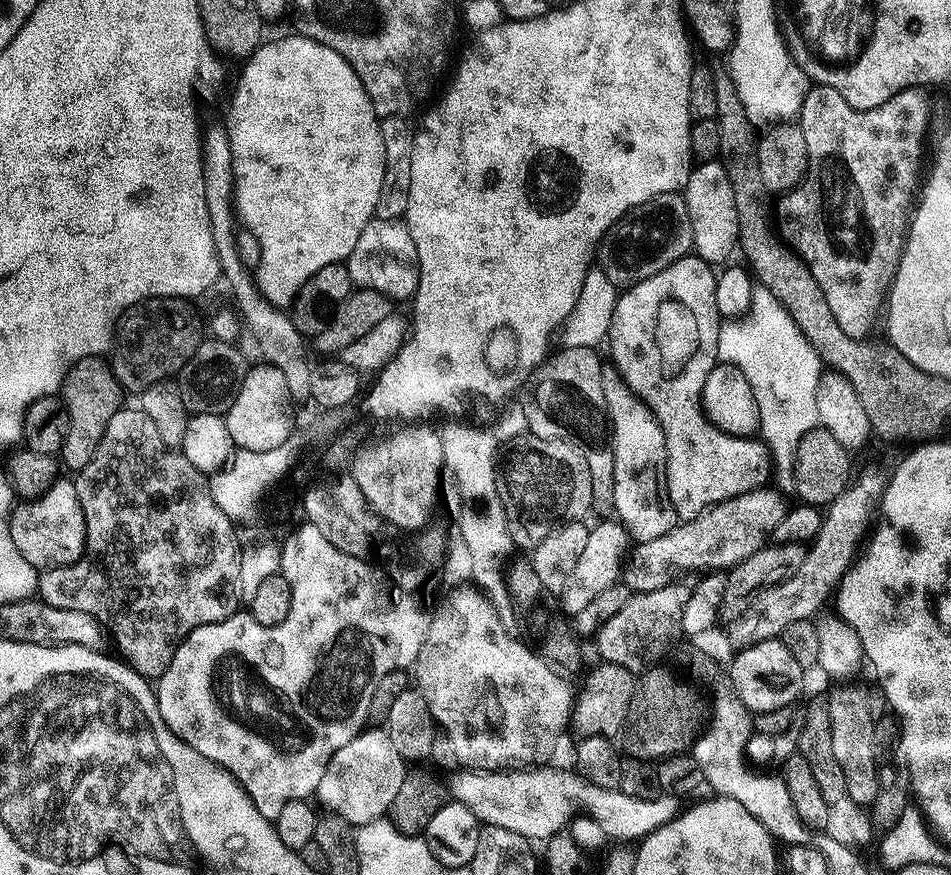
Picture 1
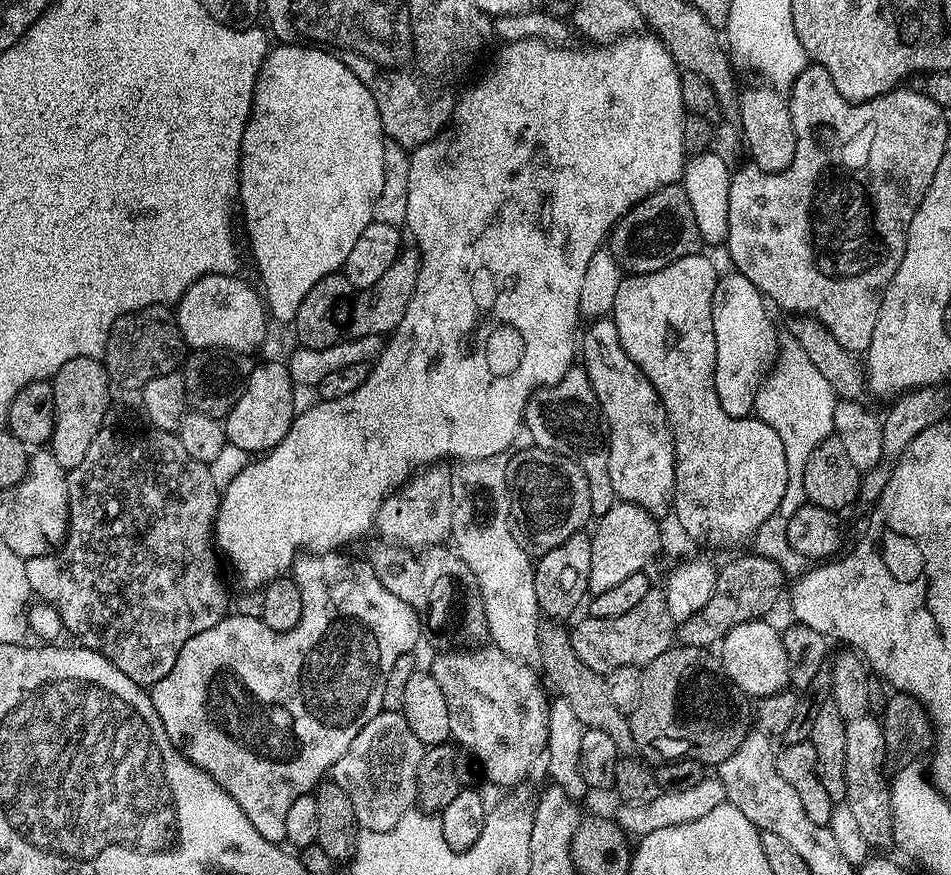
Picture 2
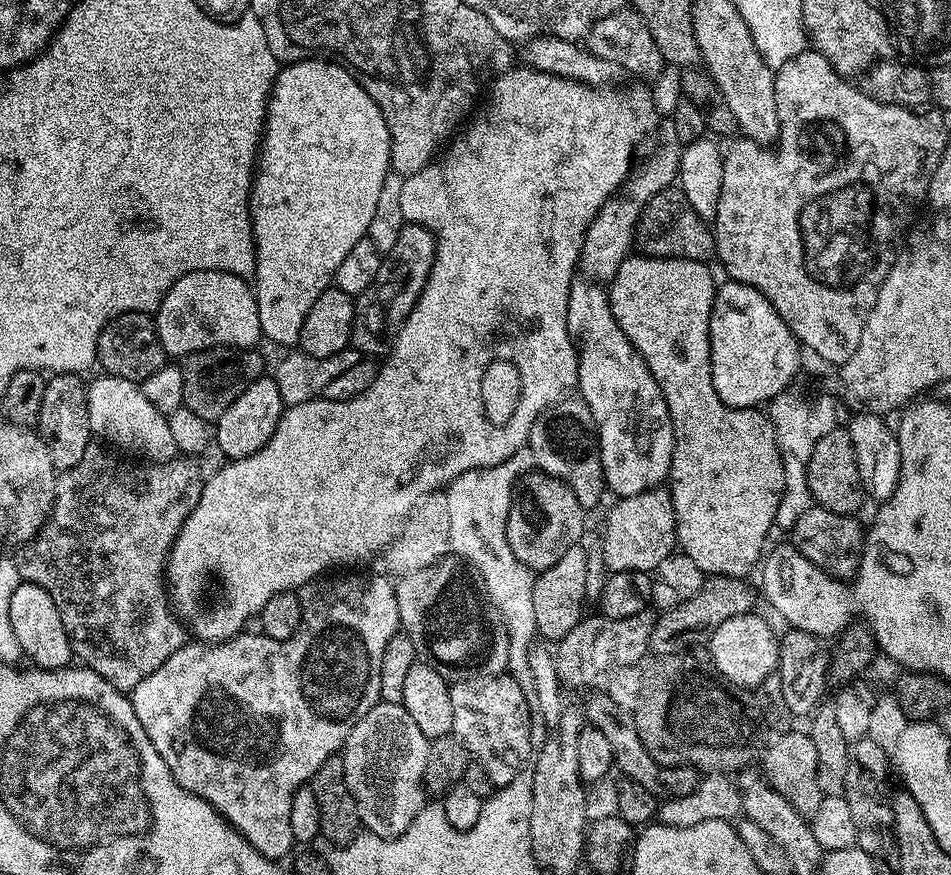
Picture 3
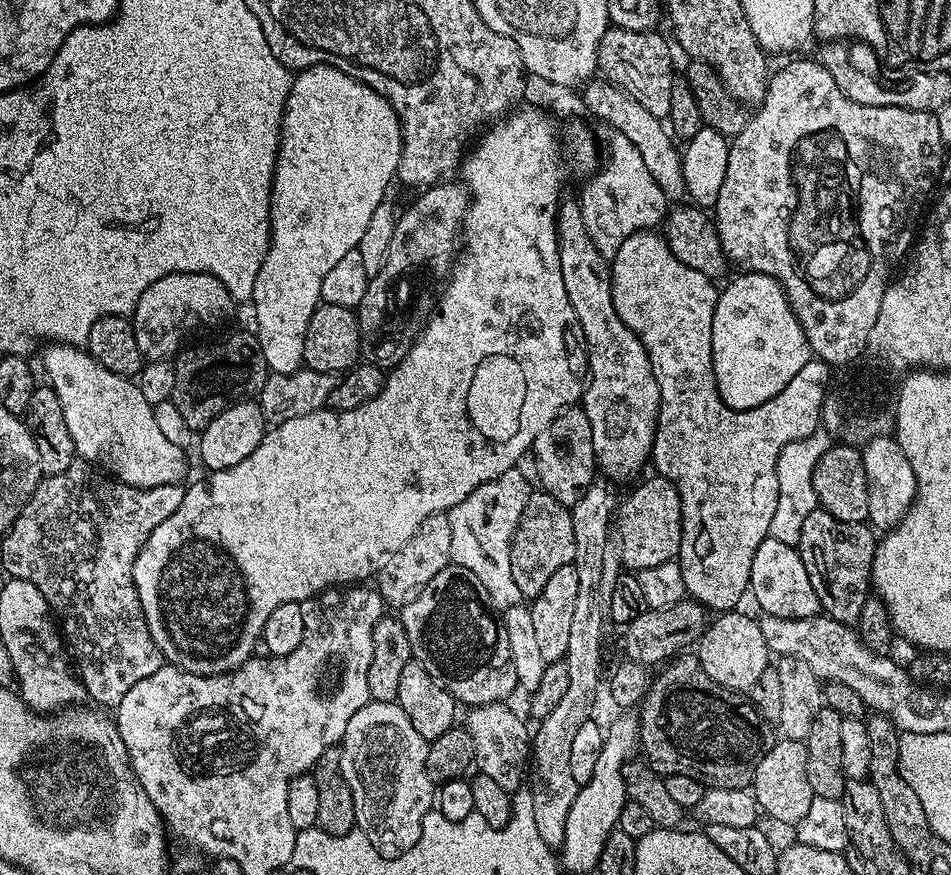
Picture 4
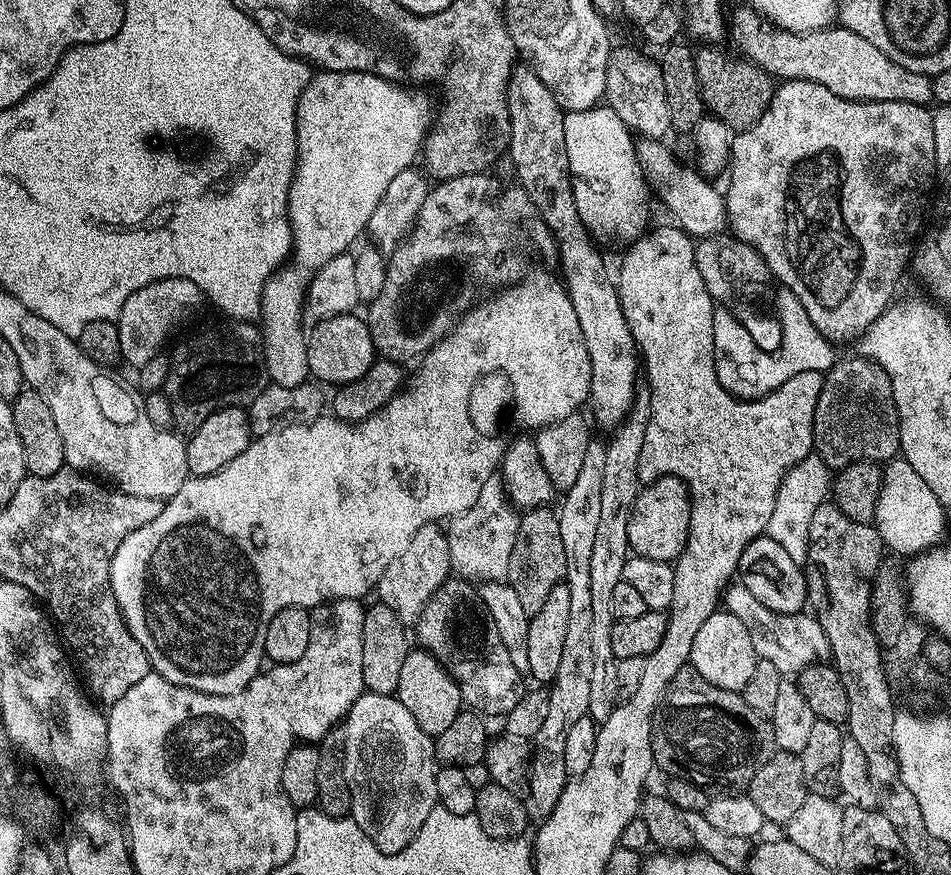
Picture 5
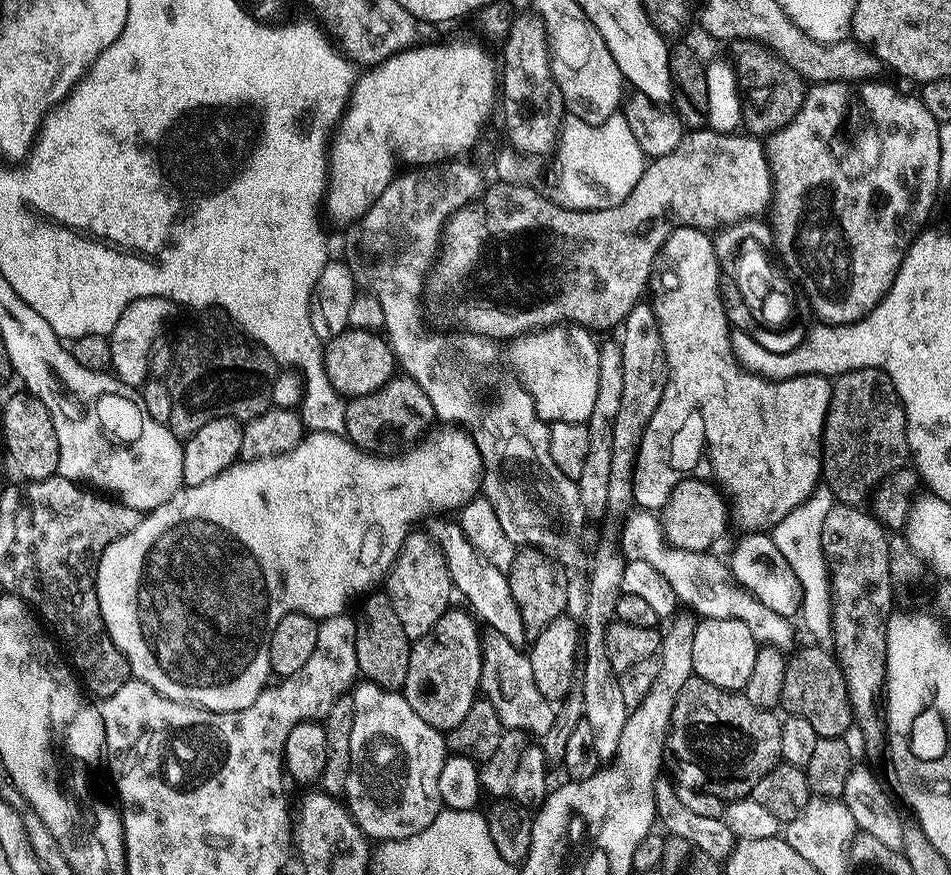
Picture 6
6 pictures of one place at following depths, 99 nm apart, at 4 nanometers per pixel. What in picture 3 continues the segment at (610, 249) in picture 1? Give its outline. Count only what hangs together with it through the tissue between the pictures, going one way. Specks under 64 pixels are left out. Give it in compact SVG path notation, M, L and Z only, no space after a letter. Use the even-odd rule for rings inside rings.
M673 186L650 198L636 227L635 247L646 256L672 256L676 260L711 261L716 254L716 238L709 221L694 214L686 194Z

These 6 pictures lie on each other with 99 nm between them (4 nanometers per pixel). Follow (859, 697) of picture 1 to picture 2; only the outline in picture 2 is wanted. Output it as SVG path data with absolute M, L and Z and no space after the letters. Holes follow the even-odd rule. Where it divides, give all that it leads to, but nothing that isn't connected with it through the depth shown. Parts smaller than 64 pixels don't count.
M865 714L845 723L846 730L846 803L854 814L862 835L872 850L888 850L892 843L892 790L889 777L884 777L884 751L890 745L884 741L883 723L875 715Z

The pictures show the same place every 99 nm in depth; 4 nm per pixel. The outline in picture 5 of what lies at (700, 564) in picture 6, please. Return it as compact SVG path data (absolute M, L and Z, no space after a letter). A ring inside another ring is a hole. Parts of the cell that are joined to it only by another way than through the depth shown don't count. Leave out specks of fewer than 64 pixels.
M743 582L733 583L727 589L722 604L727 612L734 614L734 618L738 618L738 622L742 622L742 626L746 626L746 630L750 630L750 642L754 642L757 657L771 662L773 666L778 666L782 674L789 674L788 672L799 674L811 664L829 659L828 638L815 615L804 612L782 614L770 610L762 606L762 602L758 602L758 598L750 594L750 590L746 590Z

